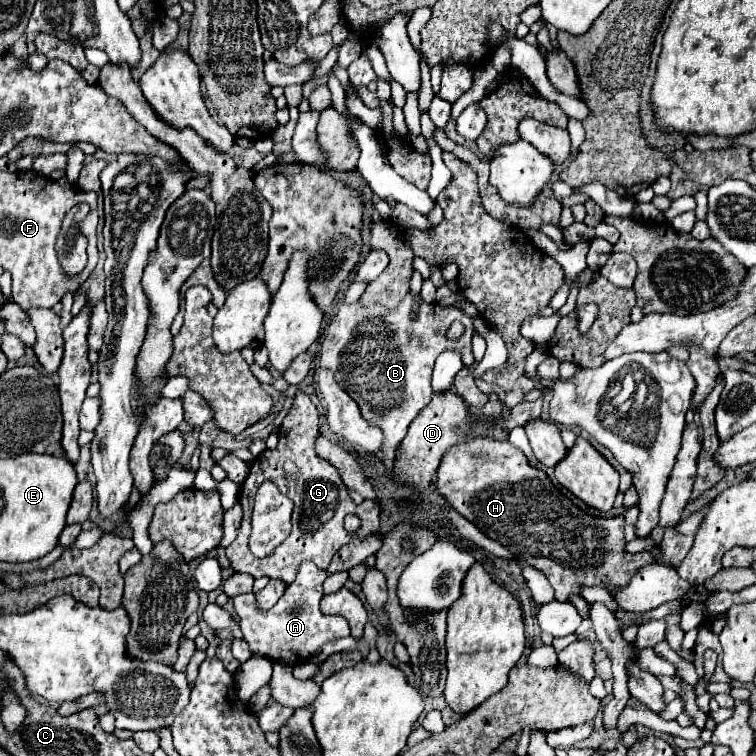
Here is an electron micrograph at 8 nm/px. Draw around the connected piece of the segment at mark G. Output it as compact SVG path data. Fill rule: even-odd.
M298 390L294 396L294 404L288 410L286 418L278 430L278 446L274 450L264 450L254 460L254 464L250 466L250 474L240 488L240 504L244 508L244 518L242 518L238 538L226 548L226 556L228 556L234 572L246 572L254 578L266 576L270 580L282 580L284 584L290 584L296 578L296 568L302 560L312 560L318 568L326 570L332 556L352 540L352 536L344 530L344 516L346 514L356 514L362 520L362 528L358 532L358 538L364 540L366 536L370 536L378 530L380 508L376 504L354 504L352 502L336 468L316 456L316 452L314 452L316 436L318 436L316 406L310 402L310 398L304 392ZM258 478L262 478L262 480L272 478L274 484L282 490L282 494L286 494L294 502L292 532L266 558L256 558L248 550L250 516L252 516L250 512L252 512L252 504L254 504L254 494L258 490Z

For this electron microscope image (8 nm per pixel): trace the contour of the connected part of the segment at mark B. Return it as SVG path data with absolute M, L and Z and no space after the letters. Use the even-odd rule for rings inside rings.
M408 292L396 310L388 310L378 304L342 304L324 332L320 348L320 366L334 370L336 382L360 406L364 420L382 430L384 444L380 446L380 454L376 452L374 456L380 458L386 470L394 466L396 448L404 440L410 422L422 412L424 406L428 406L428 400L432 398L430 376L436 356L446 350L454 350L460 352L466 366L476 362L472 356L474 326L468 314L458 308L440 306L436 302L422 302L420 316L412 320L412 302L414 296ZM454 320L460 320L466 328L460 340L446 338L446 330Z

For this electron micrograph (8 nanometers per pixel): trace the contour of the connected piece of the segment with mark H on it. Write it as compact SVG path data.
M470 438L466 442L454 444L444 452L444 460L436 470L436 490L446 502L456 508L466 520L470 520L488 538L498 540L512 554L516 554L524 564L542 570L554 588L554 598L566 602L570 594L578 594L578 586L602 586L602 578L608 576L616 586L626 586L638 568L652 564L650 552L628 554L624 552L624 518L594 518L578 510L546 476L542 470L534 470L524 452L512 446L508 440L498 442L492 438Z

